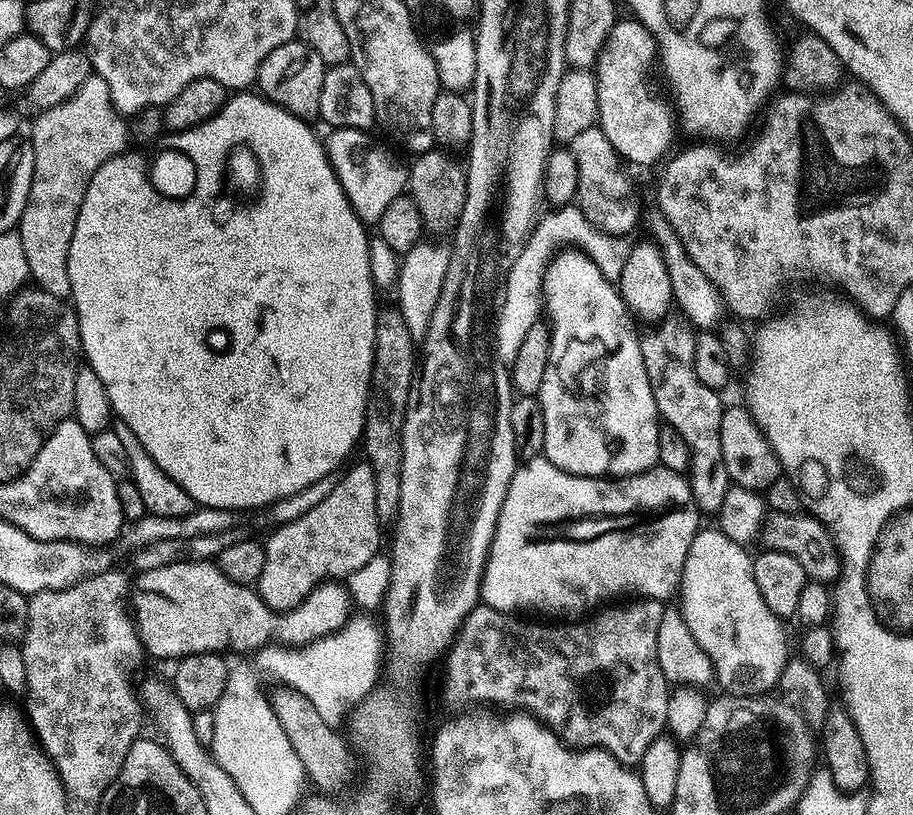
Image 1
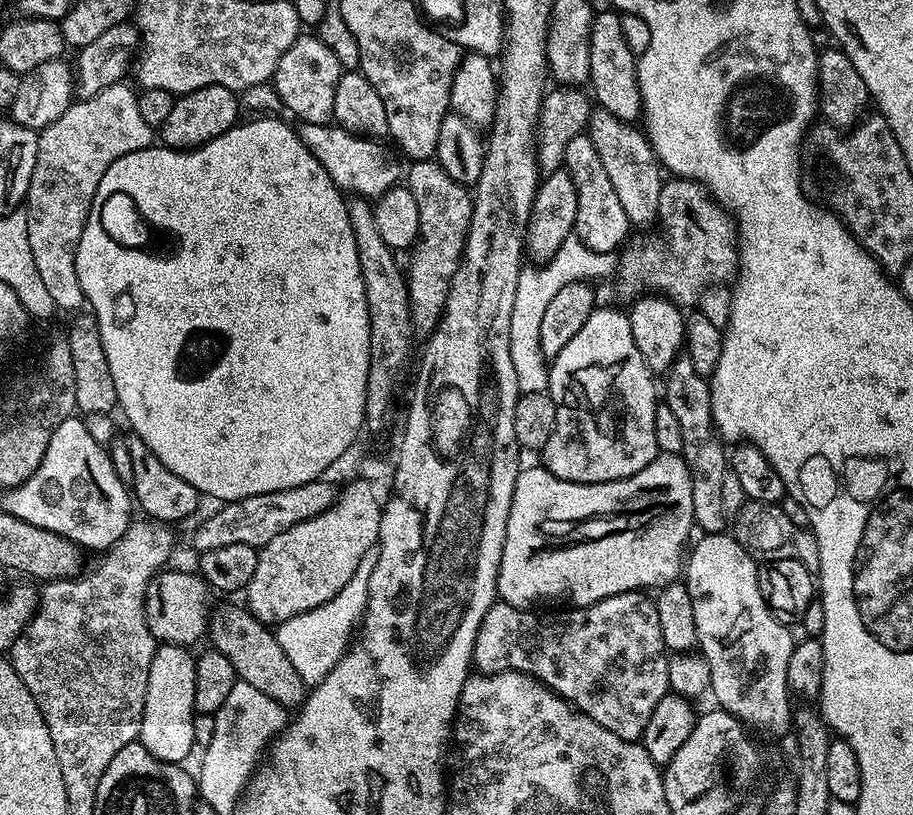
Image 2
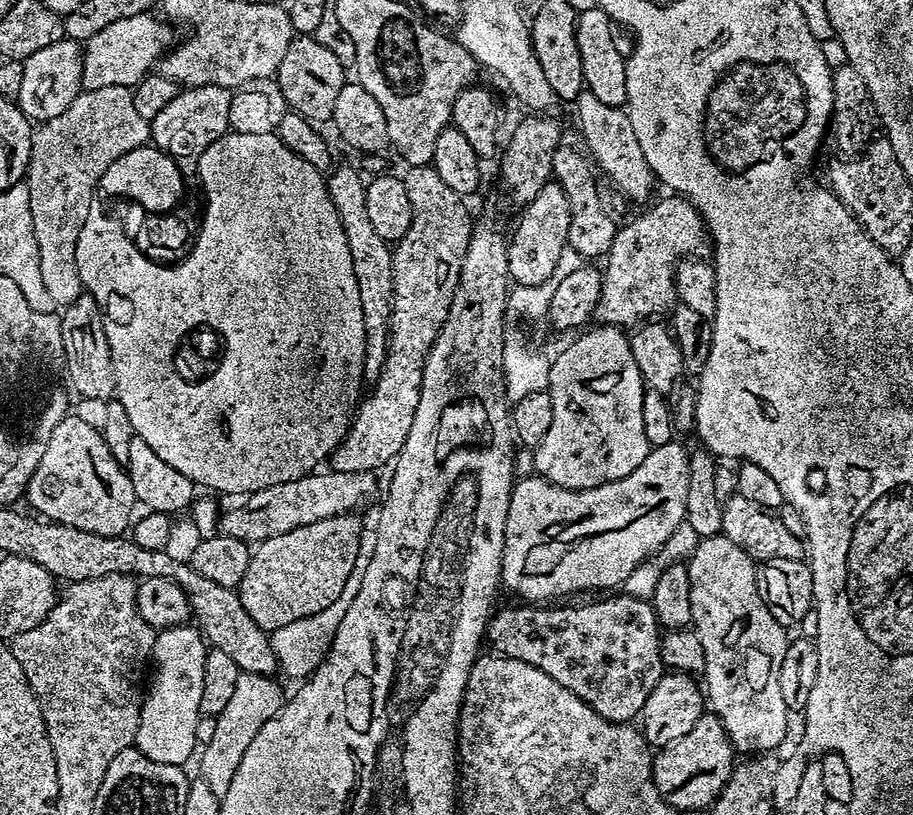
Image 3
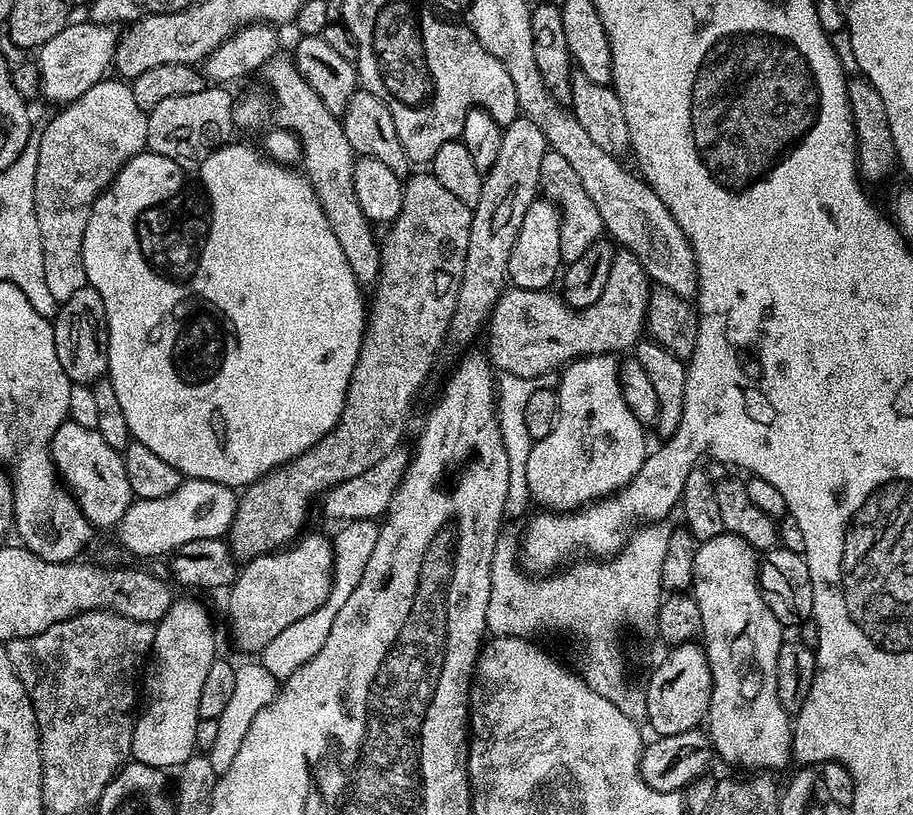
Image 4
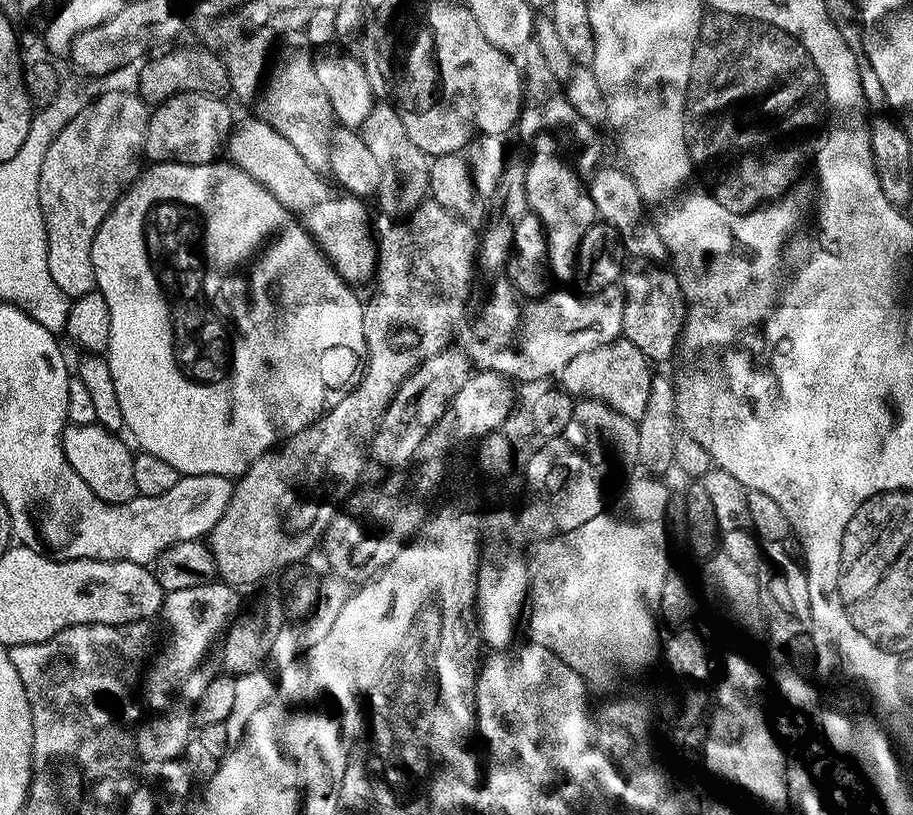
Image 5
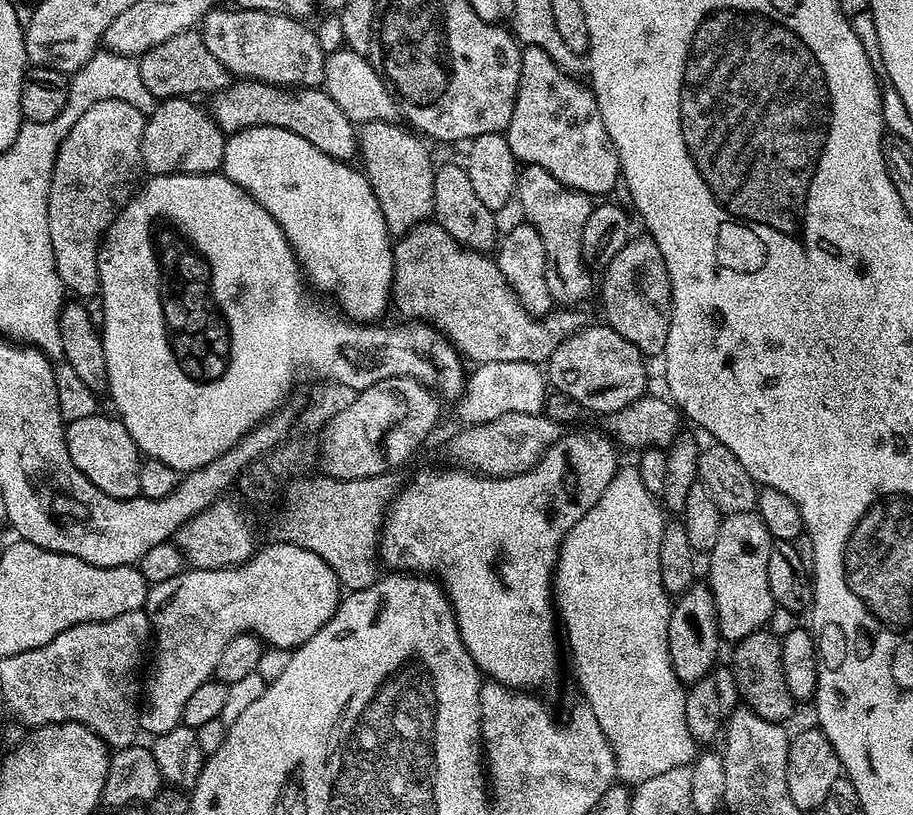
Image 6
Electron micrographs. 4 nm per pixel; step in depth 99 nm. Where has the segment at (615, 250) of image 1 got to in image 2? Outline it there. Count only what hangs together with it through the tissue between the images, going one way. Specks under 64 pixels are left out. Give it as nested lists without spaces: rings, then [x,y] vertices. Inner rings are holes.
[[[571,235],[562,242],[560,248],[554,254],[554,258],[547,264],[539,266],[521,267],[520,277],[514,290],[514,310],[510,314],[510,358],[514,362],[514,374],[516,380],[522,386],[544,386],[548,382],[549,365],[546,363],[544,356],[540,353],[540,331],[542,330],[542,313],[546,311],[546,305],[566,286],[575,280],[587,280],[597,282],[603,276],[611,277],[616,271],[618,256],[616,252],[595,252],[585,246],[576,235]]]

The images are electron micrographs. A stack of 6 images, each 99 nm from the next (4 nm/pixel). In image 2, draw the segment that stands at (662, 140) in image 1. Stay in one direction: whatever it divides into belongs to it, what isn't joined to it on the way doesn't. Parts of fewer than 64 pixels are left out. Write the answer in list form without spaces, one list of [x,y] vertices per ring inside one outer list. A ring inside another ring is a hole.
[[[597,11],[592,17],[592,29],[590,30],[590,92],[595,103],[603,111],[614,114],[614,118],[619,120],[636,122],[642,116],[640,91],[636,81],[638,56],[635,51],[632,53],[632,48],[628,45],[627,38],[624,37],[624,24],[620,21],[623,19],[615,11],[607,11]]]

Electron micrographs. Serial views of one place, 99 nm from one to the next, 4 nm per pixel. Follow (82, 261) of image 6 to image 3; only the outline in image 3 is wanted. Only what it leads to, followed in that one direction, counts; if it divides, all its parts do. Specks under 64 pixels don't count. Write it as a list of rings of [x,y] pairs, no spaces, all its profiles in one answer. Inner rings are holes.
[[[102,86],[102,90],[81,91],[80,95],[58,114],[58,118],[43,121],[32,133],[32,153],[26,173],[26,183],[30,190],[30,222],[34,222],[34,238],[38,241],[38,266],[50,298],[57,306],[74,302],[84,292],[84,283],[78,274],[76,251],[78,234],[90,214],[90,202],[100,185],[102,174],[122,154],[135,148],[143,148],[150,140],[150,124],[138,114],[132,97],[133,89],[122,86]]]

